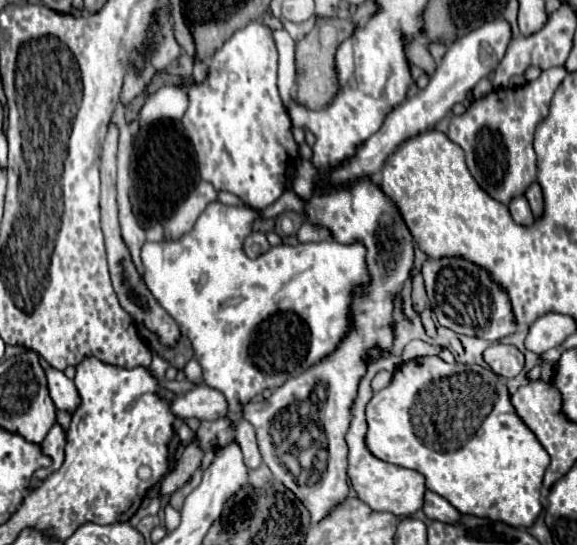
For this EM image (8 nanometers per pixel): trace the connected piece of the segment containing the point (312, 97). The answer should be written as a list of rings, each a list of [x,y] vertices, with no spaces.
[[[321,17],[317,19],[311,33],[307,33],[295,45],[295,65],[297,65],[297,95],[295,103],[303,105],[311,111],[323,109],[333,95],[337,93],[337,77],[335,77],[335,49],[343,39],[347,39],[355,31],[355,23],[351,19],[341,17]]]

